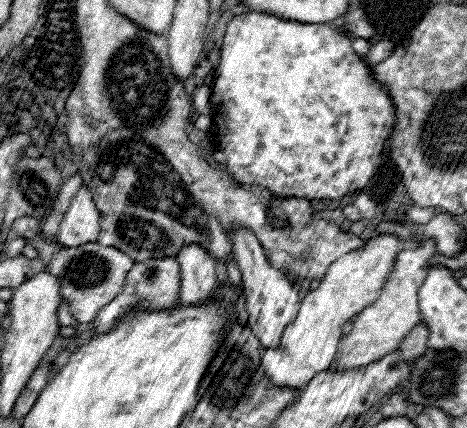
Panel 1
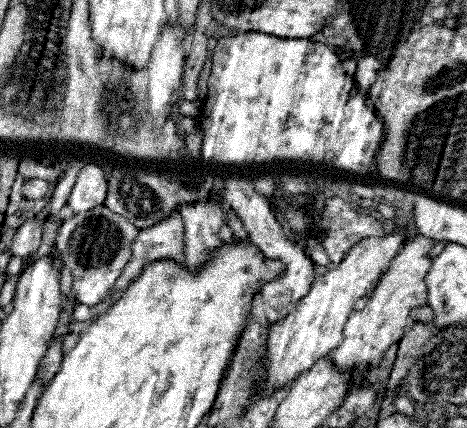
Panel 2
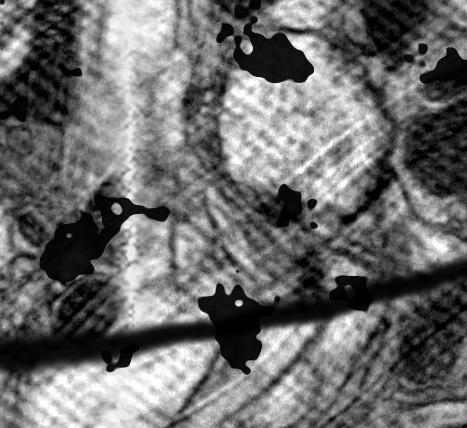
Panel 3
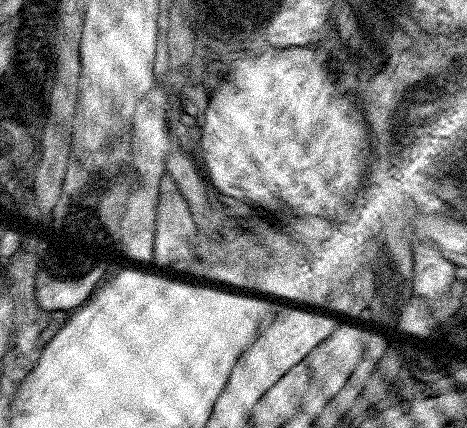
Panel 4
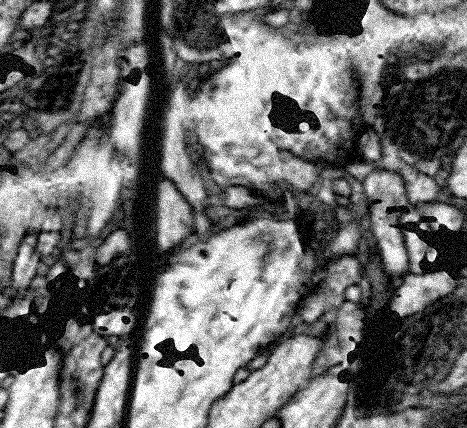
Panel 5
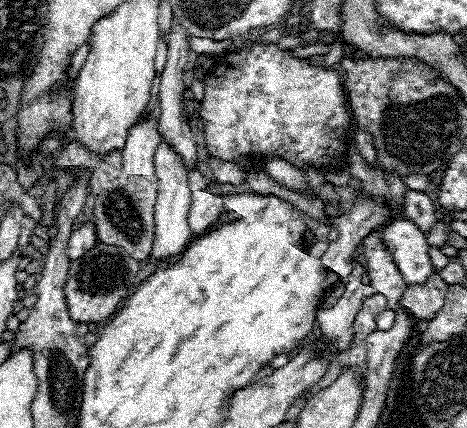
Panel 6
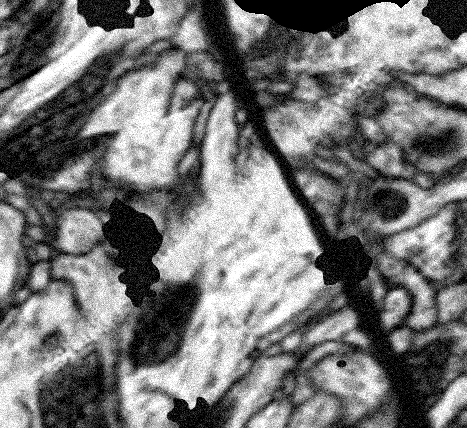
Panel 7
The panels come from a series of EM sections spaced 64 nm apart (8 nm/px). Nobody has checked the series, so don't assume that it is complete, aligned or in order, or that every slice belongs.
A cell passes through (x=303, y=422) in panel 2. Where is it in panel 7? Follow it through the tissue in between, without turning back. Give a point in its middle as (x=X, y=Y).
(x=267, y=422)

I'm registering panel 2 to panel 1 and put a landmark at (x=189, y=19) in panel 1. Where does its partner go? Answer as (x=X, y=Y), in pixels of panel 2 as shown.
(x=170, y=35)

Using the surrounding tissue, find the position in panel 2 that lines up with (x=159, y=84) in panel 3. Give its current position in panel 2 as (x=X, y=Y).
(x=147, y=96)

